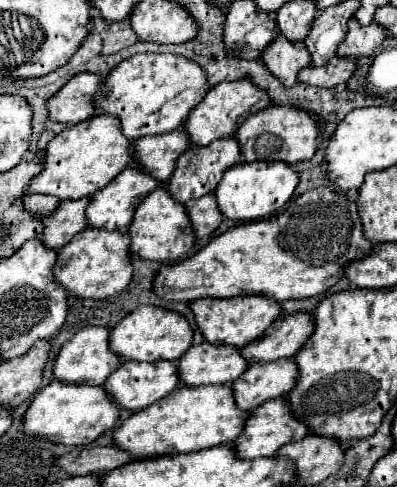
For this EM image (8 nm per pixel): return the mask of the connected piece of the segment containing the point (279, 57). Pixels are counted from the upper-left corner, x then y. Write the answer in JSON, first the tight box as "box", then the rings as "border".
{"box":[262,34,312,86],"border":[[[278,34],[270,46],[266,46],[262,60],[266,60],[268,70],[284,84],[294,86],[296,76],[302,68],[312,64],[312,58],[304,46],[304,42],[290,42],[286,36]]]}

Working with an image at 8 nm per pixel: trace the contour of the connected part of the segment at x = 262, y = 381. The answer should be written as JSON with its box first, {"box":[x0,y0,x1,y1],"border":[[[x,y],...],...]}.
{"box":[234,358,298,410],"border":[[[292,358],[252,364],[234,384],[234,398],[238,408],[252,410],[270,398],[286,396],[298,380],[298,366]]]}

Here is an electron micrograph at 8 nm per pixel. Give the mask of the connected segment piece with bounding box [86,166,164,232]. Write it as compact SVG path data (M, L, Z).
M128 166L126 170L122 170L122 174L118 174L118 178L114 178L114 182L110 182L110 186L106 186L106 190L98 190L98 194L92 196L88 212L86 212L90 226L128 232L130 220L134 218L134 210L138 208L138 202L142 202L142 198L146 198L150 192L154 192L156 188L162 188L162 186L164 186L162 180L152 178L150 174L146 174L140 168Z

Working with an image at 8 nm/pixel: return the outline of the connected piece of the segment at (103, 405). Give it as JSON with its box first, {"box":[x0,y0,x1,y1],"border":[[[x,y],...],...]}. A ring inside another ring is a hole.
{"box":[24,380,120,446],"border":[[[54,380],[44,386],[32,400],[24,416],[24,432],[54,444],[66,446],[88,446],[104,432],[112,430],[120,418],[120,406],[110,400],[108,392],[102,386],[88,384],[64,384]]]}

